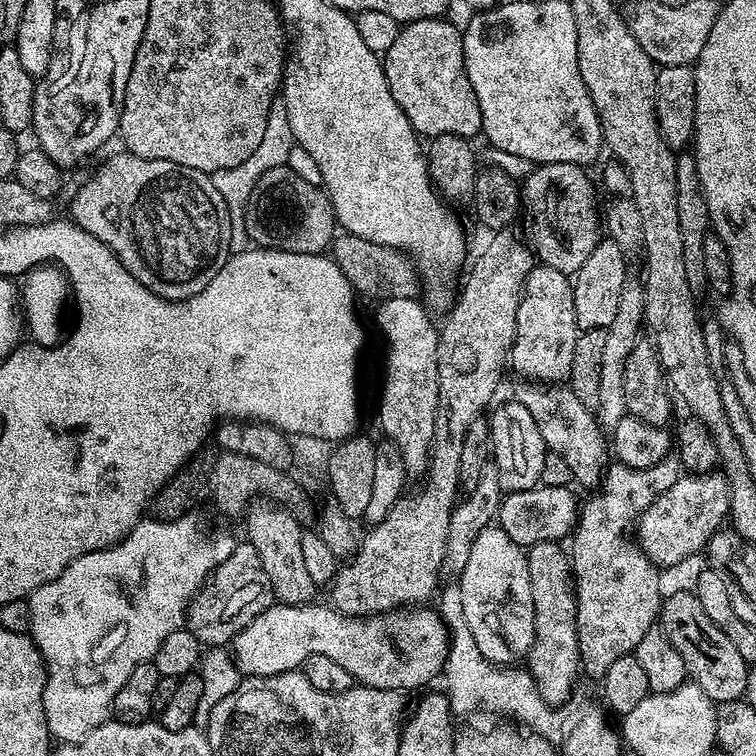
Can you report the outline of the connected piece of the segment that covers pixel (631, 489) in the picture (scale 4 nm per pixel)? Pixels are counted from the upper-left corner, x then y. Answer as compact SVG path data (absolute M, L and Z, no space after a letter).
M669 454L654 466L631 468L619 462L612 462L605 467L604 477L598 487L591 493L588 501L583 501L576 517L576 527L570 533L570 571L574 577L574 595L576 598L576 633L578 650L583 675L593 676L596 682L603 681L606 670L610 670L618 658L631 656L636 651L638 642L657 623L660 615L660 576L657 565L641 550L635 539L630 538L636 527L640 513L644 512L650 502L654 502L682 475L680 457Z

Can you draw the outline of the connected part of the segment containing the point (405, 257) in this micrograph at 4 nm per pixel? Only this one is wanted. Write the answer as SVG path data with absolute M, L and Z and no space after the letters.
M341 231L332 237L330 255L361 297L373 296L376 302L383 302L390 298L416 298L421 295L420 273L407 252L390 246L378 246L374 242L366 242L366 238Z

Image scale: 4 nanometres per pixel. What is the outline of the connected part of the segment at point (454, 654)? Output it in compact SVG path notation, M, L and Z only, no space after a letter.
M457 583L445 588L438 603L438 611L447 625L450 633L448 641L448 660L444 664L442 680L445 680L452 689L447 689L446 695L449 702L452 703L453 717L472 716L475 712L489 712L492 716L509 716L509 721L515 722L517 725L523 726L531 731L541 734L547 733L548 727L552 724L553 705L547 704L542 698L542 694L538 694L536 684L532 681L532 675L526 670L520 672L512 672L516 670L507 670L505 667L488 663L484 659L484 655L478 650L478 642L474 642L474 634L470 634L469 626L466 623L465 615L462 612L461 590Z

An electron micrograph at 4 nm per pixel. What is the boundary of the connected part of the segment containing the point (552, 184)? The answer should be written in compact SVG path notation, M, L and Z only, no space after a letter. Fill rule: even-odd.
M550 162L549 164L535 165L529 176L522 181L522 204L523 207L524 204L528 207L528 220L532 223L533 230L536 231L526 237L527 243L540 264L550 266L569 278L575 277L582 262L586 262L586 258L590 258L594 246L598 246L598 242L602 238L602 216L599 211L596 213L596 190L598 192L598 188L596 184L592 185L588 171L587 167L574 162ZM555 228L564 244L556 244L556 236L552 233Z

